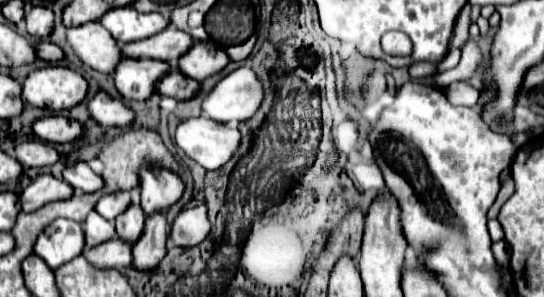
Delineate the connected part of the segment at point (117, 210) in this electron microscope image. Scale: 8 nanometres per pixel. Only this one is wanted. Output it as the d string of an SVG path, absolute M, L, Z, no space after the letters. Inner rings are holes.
M118 191L118 193L110 193L110 195L102 195L102 199L96 205L96 211L108 219L110 223L122 213L126 211L126 207L130 207L132 197L128 191Z

